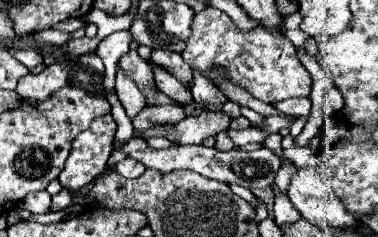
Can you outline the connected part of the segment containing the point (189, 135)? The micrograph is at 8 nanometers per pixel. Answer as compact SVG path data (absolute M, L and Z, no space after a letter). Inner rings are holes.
M204 110L200 116L186 116L178 124L152 126L152 128L140 132L140 136L144 140L154 138L154 136L162 136L162 138L168 138L176 144L202 144L206 138L228 130L228 124L230 124L228 114Z

